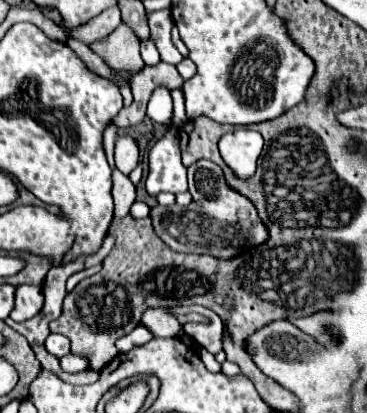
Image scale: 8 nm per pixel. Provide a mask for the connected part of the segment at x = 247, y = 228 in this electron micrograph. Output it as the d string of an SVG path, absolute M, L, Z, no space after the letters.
M198 161L192 165L192 195L194 201L188 207L154 207L150 219L156 235L172 249L180 253L210 253L216 257L234 257L244 247L260 245L268 239L268 231L260 221L256 207L240 193L228 189L222 171L212 161Z

